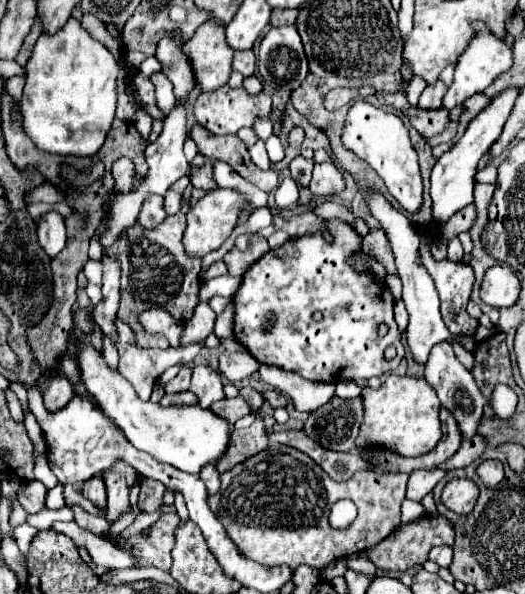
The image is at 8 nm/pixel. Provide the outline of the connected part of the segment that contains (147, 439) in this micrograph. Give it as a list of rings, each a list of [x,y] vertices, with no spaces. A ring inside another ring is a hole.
[[[79,347],[77,363],[81,367],[81,377],[87,391],[99,403],[103,413],[115,421],[117,427],[121,427],[121,431],[127,435],[127,441],[135,449],[155,455],[157,461],[169,463],[191,475],[201,473],[205,465],[219,461],[221,455],[225,455],[233,425],[221,415],[215,415],[211,409],[203,409],[199,405],[161,407],[153,401],[141,401],[127,379],[123,379],[121,373],[111,371],[105,359],[93,347]]]

